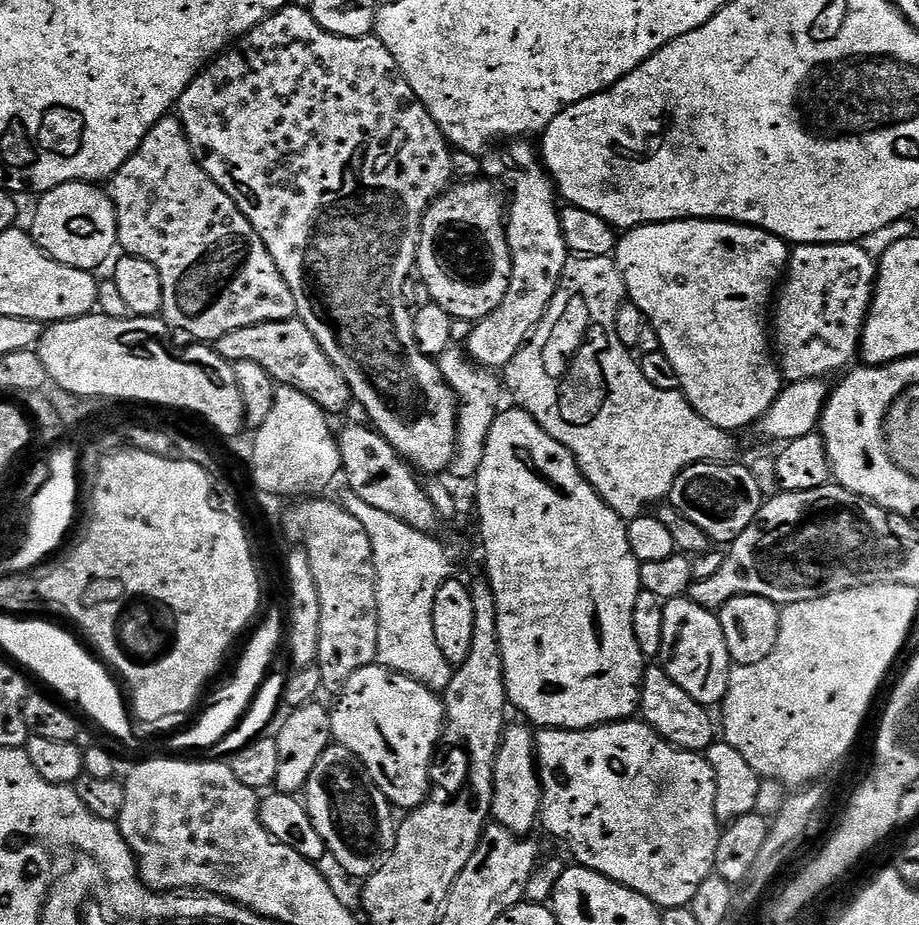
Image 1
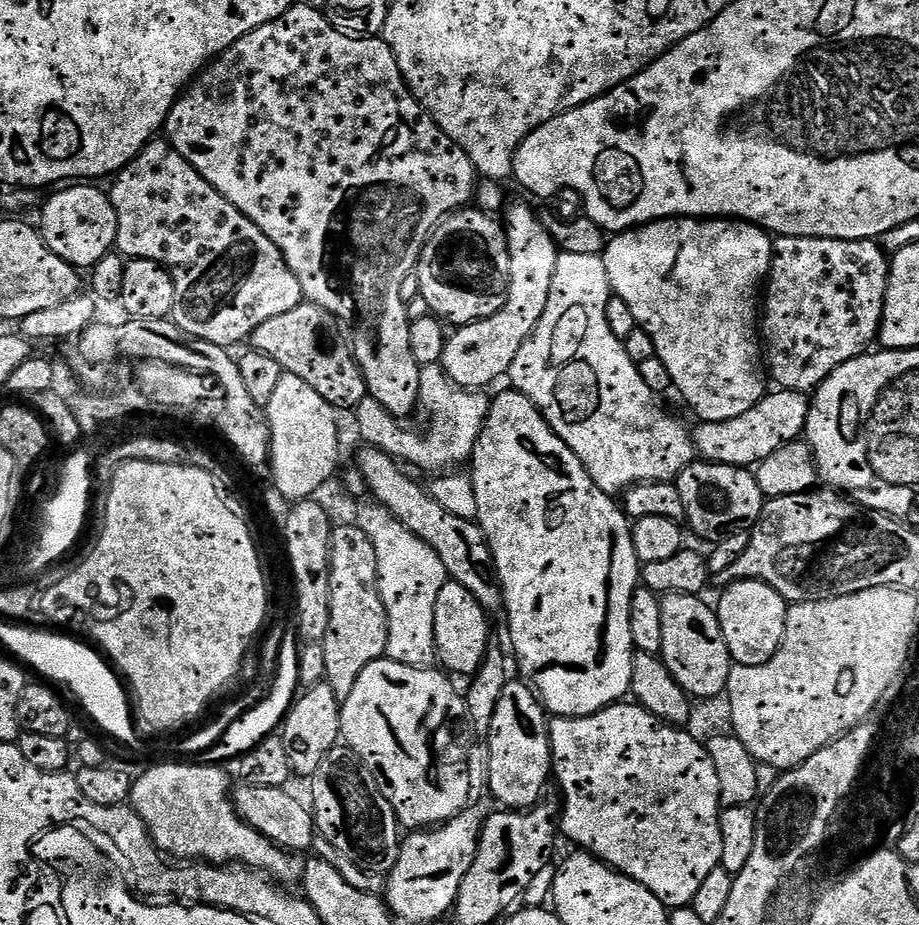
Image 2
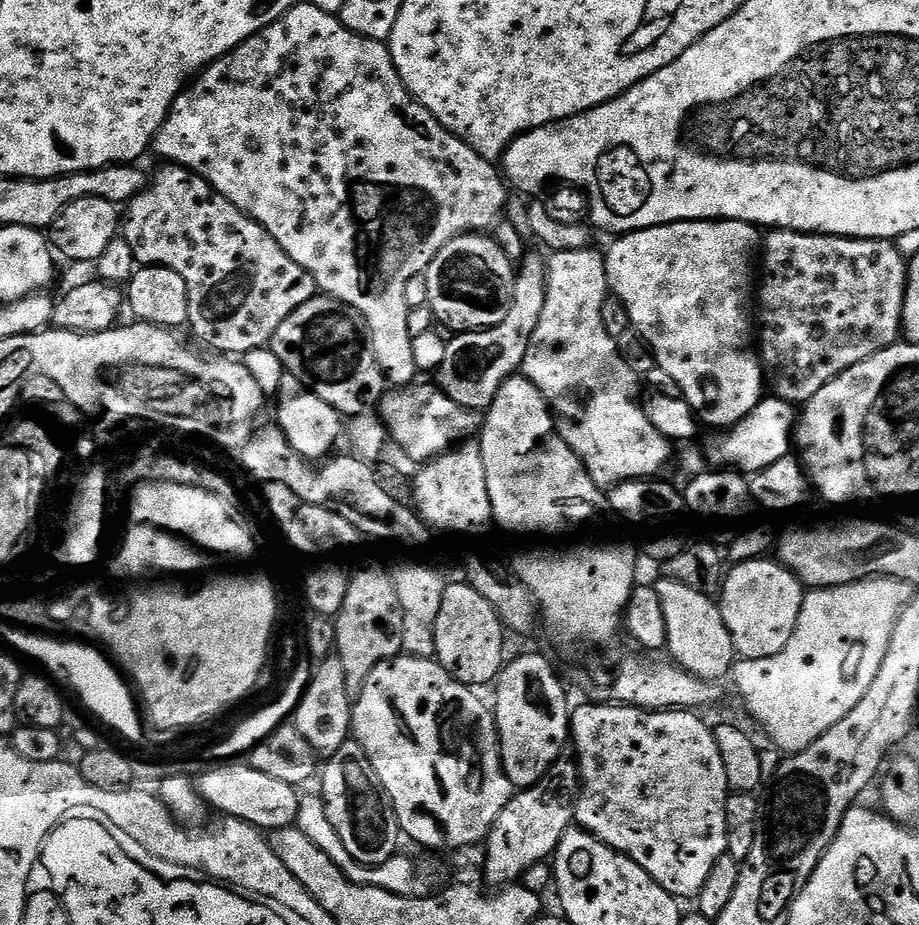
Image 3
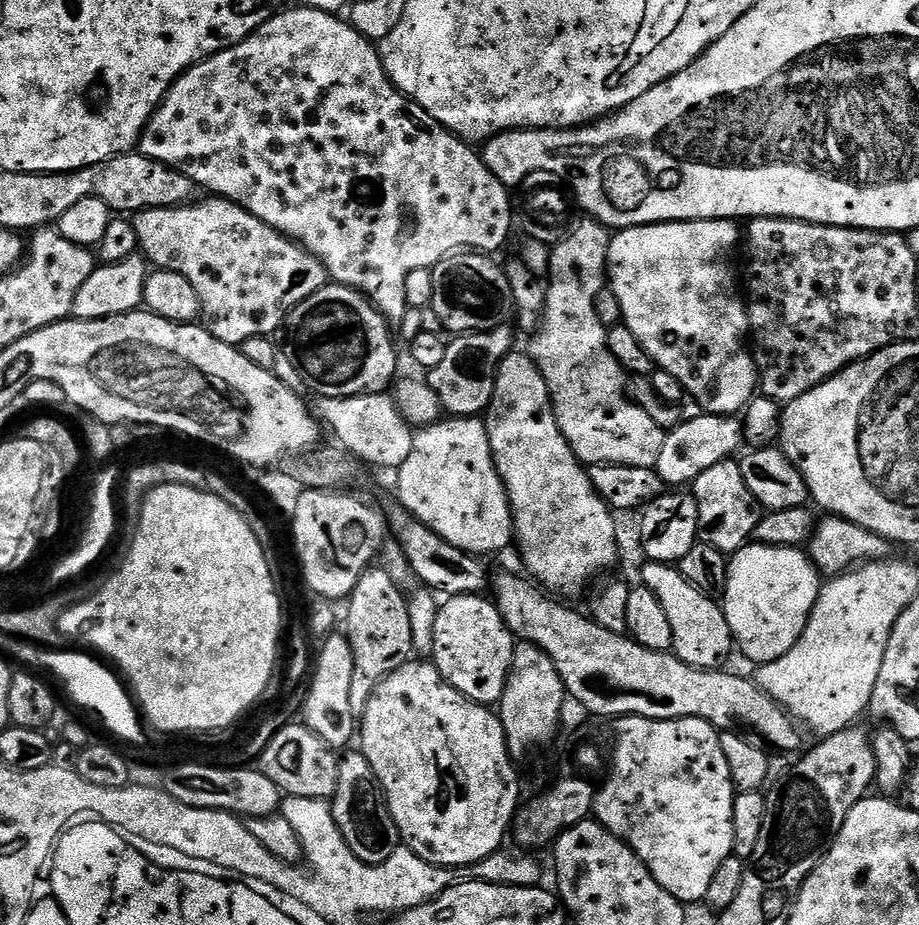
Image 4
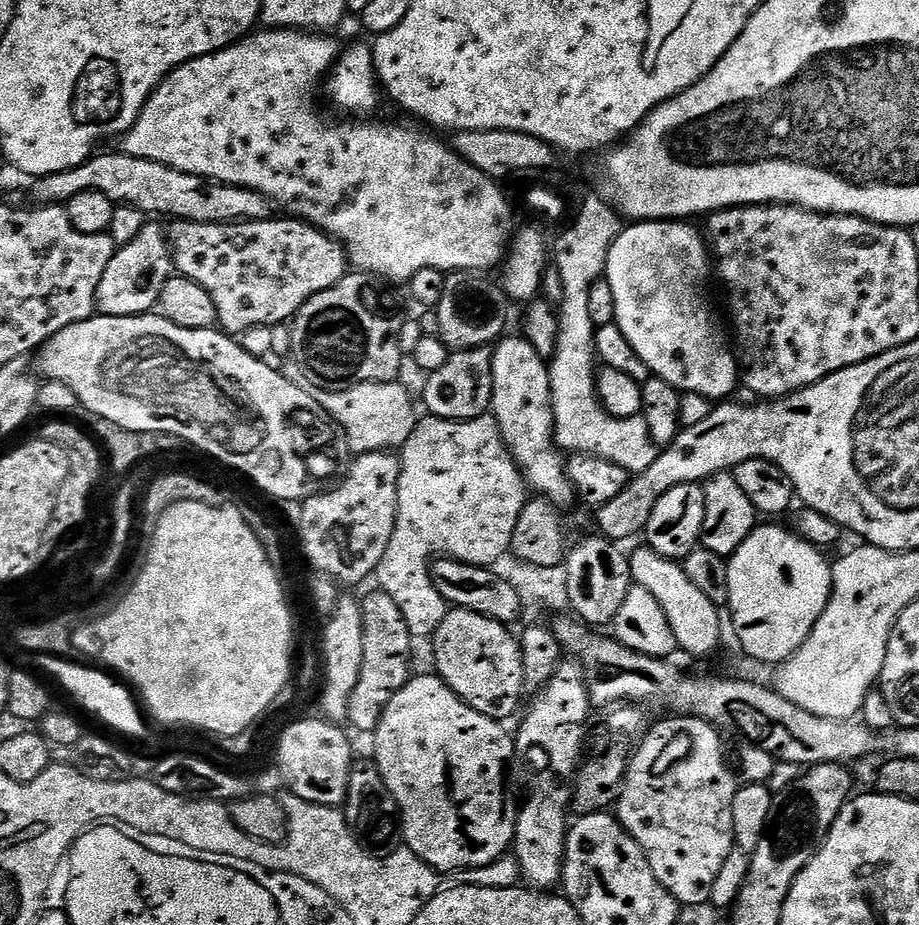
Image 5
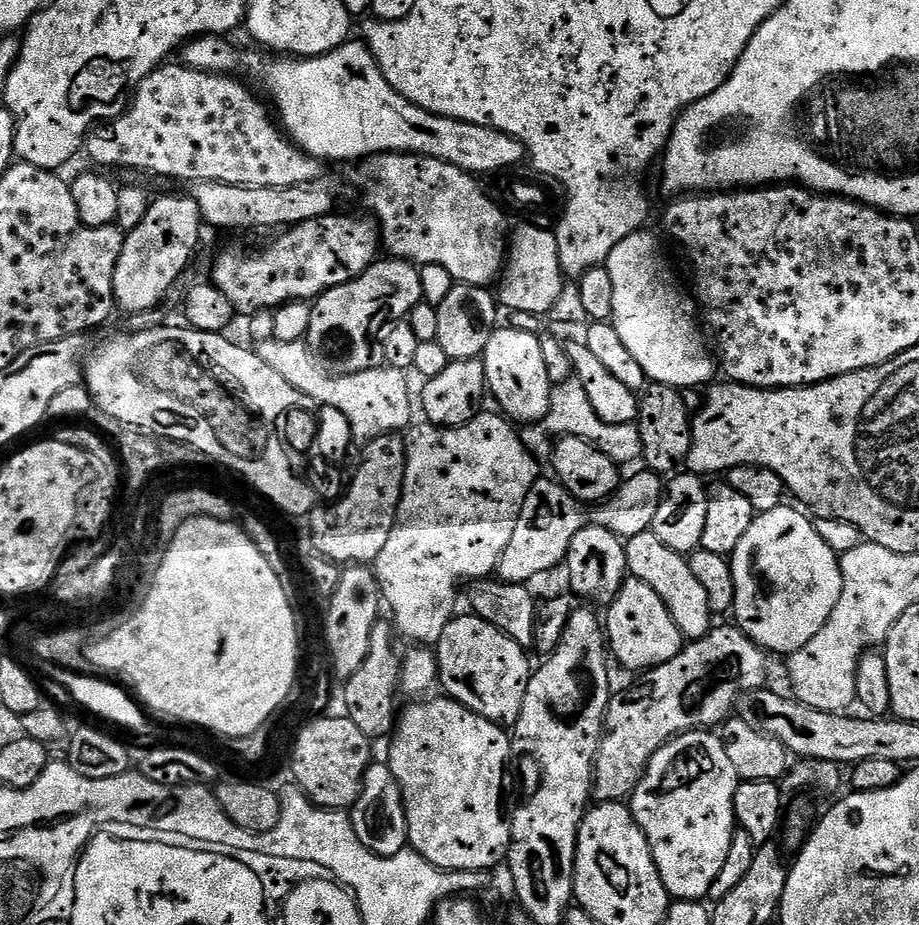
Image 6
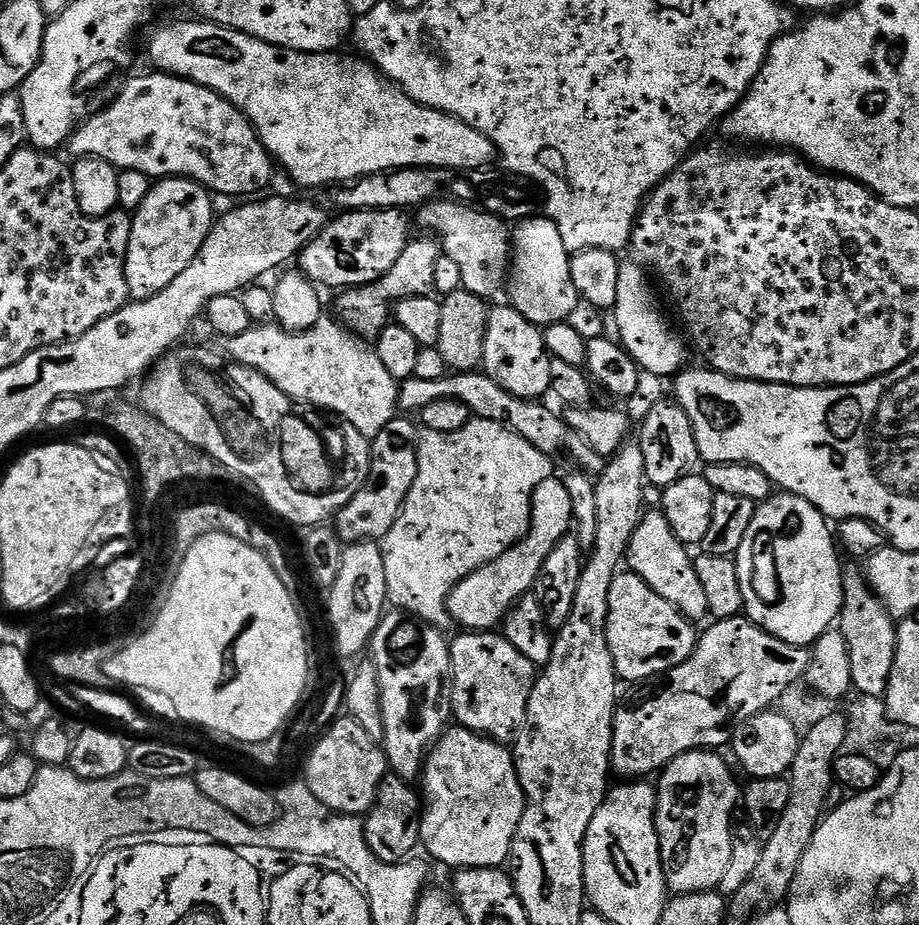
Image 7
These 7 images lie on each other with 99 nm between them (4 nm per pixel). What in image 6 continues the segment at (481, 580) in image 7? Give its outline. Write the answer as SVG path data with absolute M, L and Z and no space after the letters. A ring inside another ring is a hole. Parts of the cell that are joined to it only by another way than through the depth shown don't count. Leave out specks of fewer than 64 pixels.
M641 470L637 476L632 476L623 481L621 487L616 489L616 493L609 496L595 509L596 512L592 517L588 517L585 505L579 500L575 500L566 489L563 488L555 479L538 478L534 482L534 486L530 486L530 494L526 494L526 502L522 506L522 514L518 518L518 526L514 526L514 535L511 536L506 550L502 550L502 558L498 562L495 575L499 577L505 584L528 584L532 582L535 576L540 576L543 572L548 572L551 568L558 569L565 563L565 556L570 548L570 542L574 539L574 534L578 534L578 530L591 523L606 530L613 532L616 536L627 538L637 536L643 532L649 531L654 522L654 514L658 514L658 506L662 499L662 480L661 477L647 470Z

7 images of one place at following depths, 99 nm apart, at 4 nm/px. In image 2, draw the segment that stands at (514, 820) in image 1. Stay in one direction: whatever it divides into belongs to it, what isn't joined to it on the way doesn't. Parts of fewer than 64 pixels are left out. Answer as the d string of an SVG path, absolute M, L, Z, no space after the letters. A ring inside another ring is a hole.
M520 678L509 679L502 698L498 698L498 706L494 706L494 718L486 730L488 788L501 809L527 810L541 803L544 787L548 780L550 784L554 772L549 723L549 713L541 704L533 685Z

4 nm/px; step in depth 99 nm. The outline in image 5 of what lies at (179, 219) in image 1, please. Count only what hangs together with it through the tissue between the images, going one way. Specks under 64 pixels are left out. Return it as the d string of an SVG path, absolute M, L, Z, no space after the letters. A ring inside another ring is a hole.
M299 218L279 220L235 220L232 224L175 221L170 228L172 263L179 275L190 278L214 298L219 327L229 334L239 334L254 326L272 328L288 324L296 311L314 294L337 284L349 271L344 248L321 228Z

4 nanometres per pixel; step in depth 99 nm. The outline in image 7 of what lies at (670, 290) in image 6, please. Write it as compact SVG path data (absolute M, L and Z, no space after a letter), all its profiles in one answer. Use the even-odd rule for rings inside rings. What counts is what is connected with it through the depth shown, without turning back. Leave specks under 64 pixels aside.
M635 262L621 263L618 270L618 298L614 309L616 328L620 331L618 340L647 375L649 372L652 376L672 378L685 367L685 341L680 341L675 330L664 321L648 280L650 281L649 273L641 265Z

